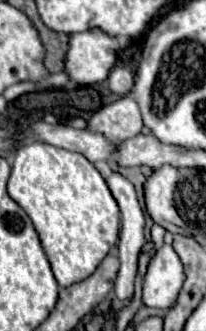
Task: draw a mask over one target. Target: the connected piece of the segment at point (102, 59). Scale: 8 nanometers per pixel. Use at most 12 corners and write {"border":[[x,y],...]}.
{"border":[[103,30],[73,34],[65,70],[77,84],[103,82],[119,40]]}

